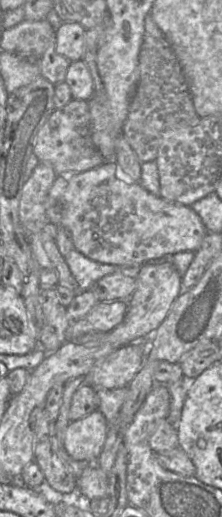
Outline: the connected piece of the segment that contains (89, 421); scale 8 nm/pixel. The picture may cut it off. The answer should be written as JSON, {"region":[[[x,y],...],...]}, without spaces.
{"region":[[[95,411],[66,427],[63,447],[75,461],[96,463],[105,444],[109,426],[104,415]]]}

